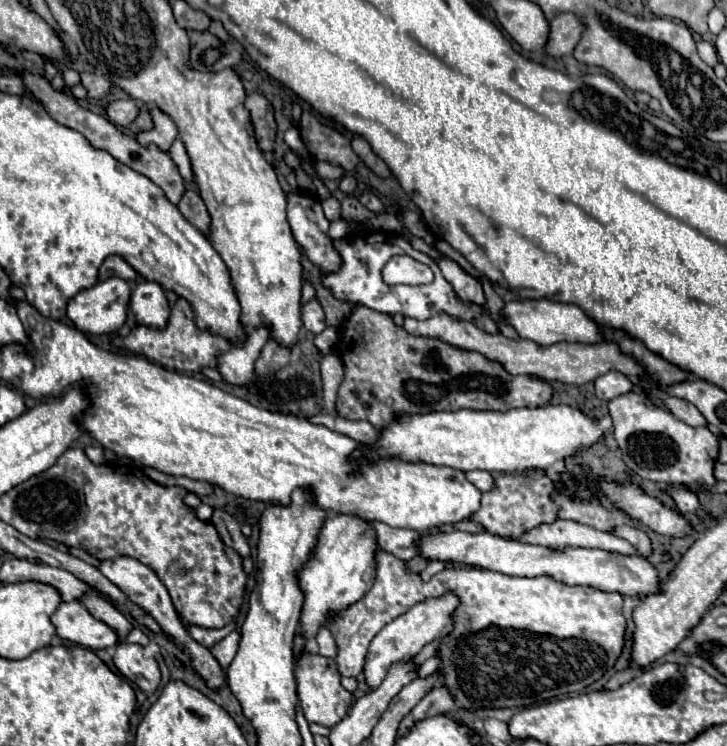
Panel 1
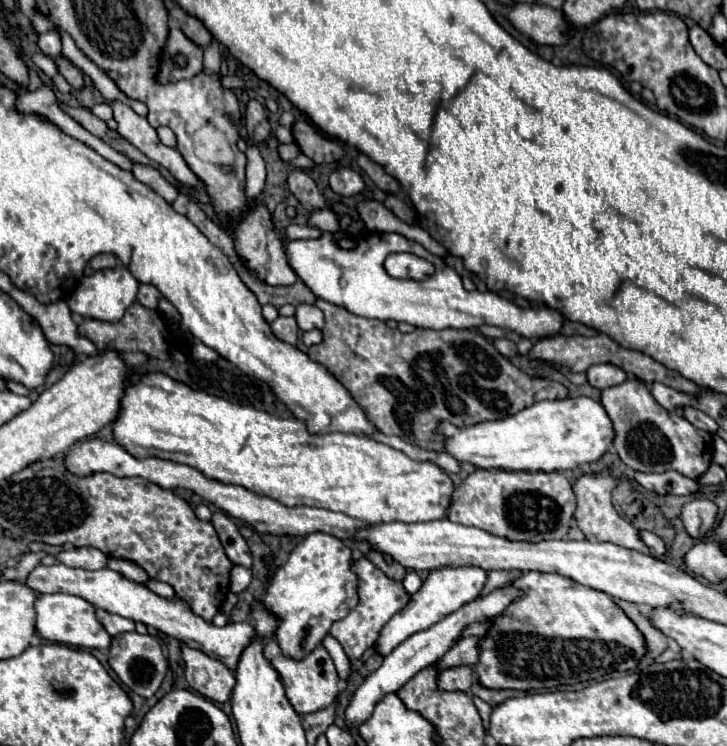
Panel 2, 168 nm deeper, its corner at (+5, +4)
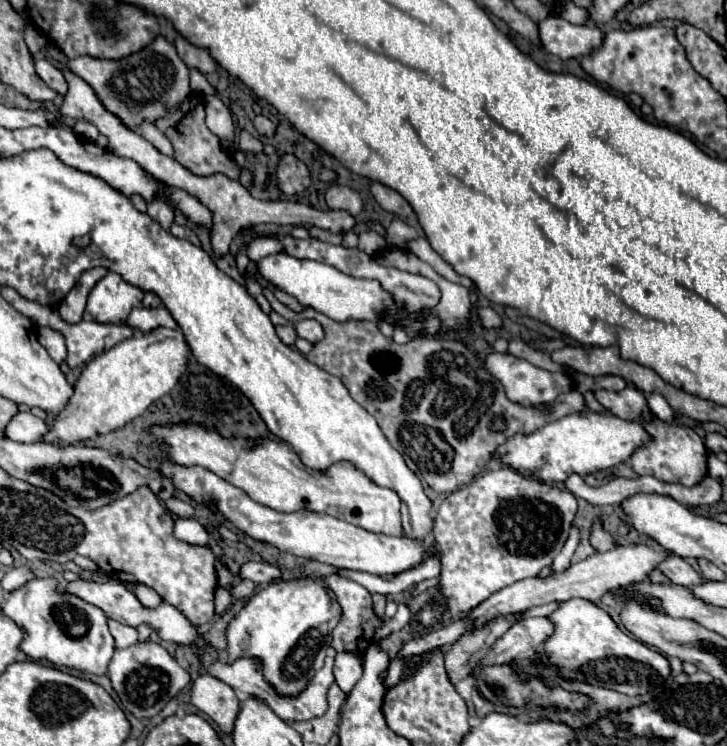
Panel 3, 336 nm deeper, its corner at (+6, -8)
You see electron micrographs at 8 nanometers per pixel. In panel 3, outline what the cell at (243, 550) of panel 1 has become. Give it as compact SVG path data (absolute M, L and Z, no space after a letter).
M246 562L240 570L240 576L250 578L256 584L268 584L268 582L280 578L280 570L266 562Z

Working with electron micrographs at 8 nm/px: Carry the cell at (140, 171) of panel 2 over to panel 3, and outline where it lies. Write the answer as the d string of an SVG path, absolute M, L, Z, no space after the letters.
M154 200L154 202L150 202L148 204L148 216L154 220L154 222L158 222L164 230L170 230L170 226L172 226L172 222L174 222L174 212L172 212L172 208L168 208L164 202L160 202L160 200Z

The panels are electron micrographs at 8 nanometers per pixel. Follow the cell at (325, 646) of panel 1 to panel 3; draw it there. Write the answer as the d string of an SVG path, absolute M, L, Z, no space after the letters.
M350 652L336 654L334 678L336 678L336 684L342 688L342 692L348 694L354 688L354 684L360 680L360 676L362 676L360 656L350 654Z

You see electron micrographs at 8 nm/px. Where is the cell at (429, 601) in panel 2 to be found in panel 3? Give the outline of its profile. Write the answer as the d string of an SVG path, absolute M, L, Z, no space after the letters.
M514 468L490 470L474 478L468 486L452 492L440 504L434 518L434 538L440 546L442 558L442 596L446 598L446 610L442 606L426 606L416 614L420 624L436 624L440 620L458 616L466 610L476 608L482 600L490 598L494 592L524 580L528 576L538 576L544 566L550 566L554 556L562 550L568 530L576 514L576 498L564 488L546 484L538 478L522 476Z

